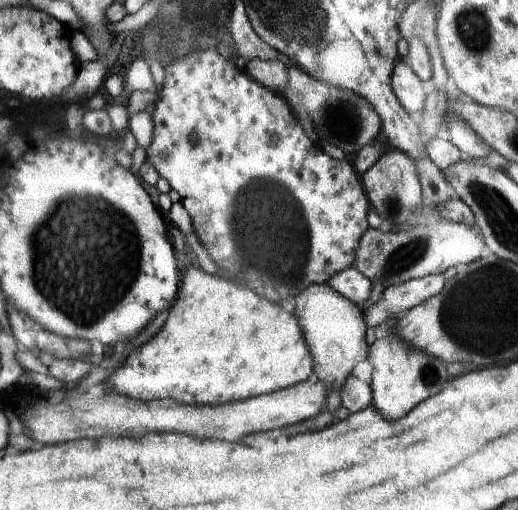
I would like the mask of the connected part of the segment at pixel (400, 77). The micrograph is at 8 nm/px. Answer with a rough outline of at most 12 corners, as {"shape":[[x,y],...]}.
{"shape":[[406,61],[397,65],[392,86],[400,105],[418,118],[426,93]]}

